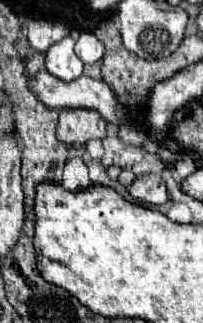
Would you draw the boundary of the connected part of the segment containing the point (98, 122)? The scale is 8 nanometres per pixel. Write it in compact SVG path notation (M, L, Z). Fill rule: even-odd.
M61 109L57 139L67 145L85 145L89 139L103 139L107 121L91 109Z

